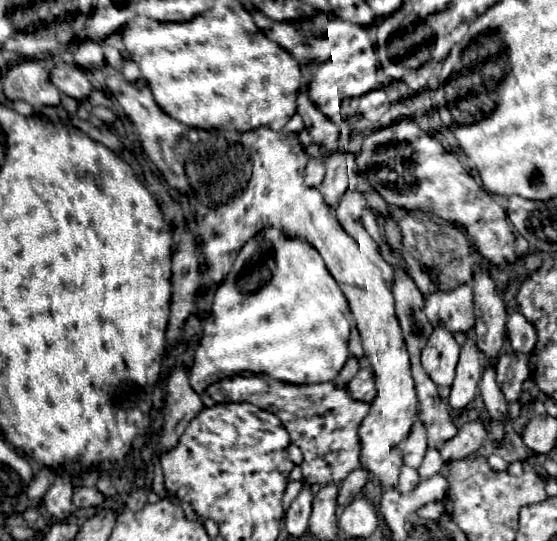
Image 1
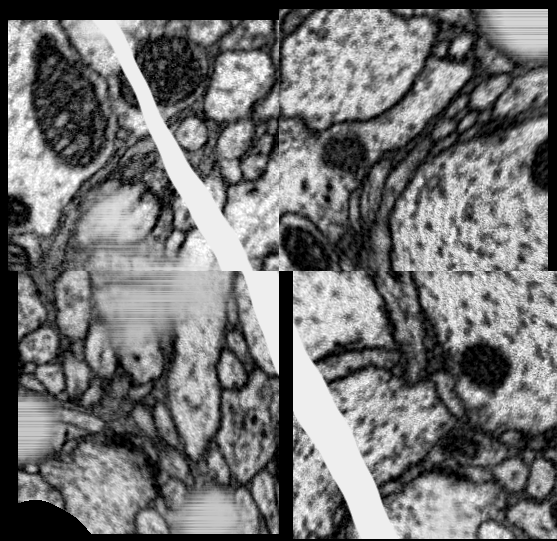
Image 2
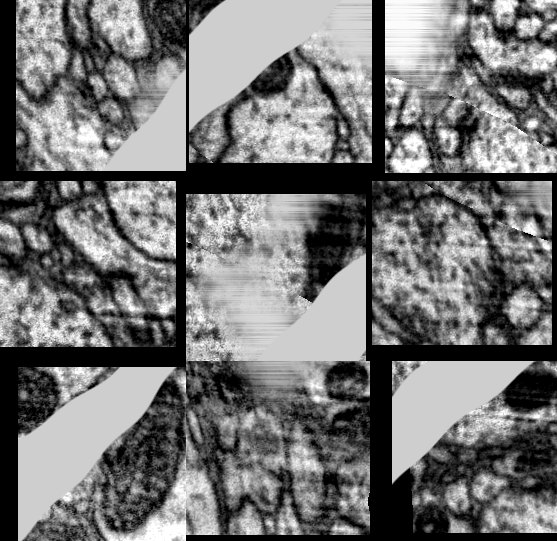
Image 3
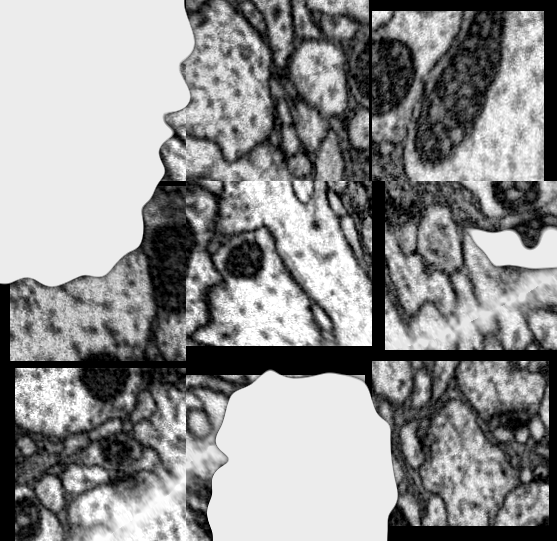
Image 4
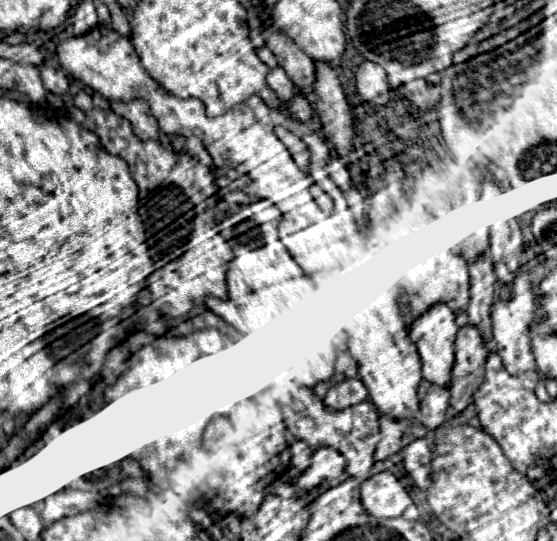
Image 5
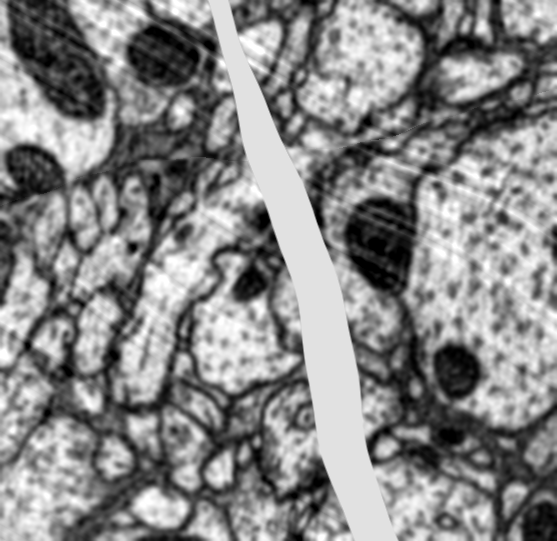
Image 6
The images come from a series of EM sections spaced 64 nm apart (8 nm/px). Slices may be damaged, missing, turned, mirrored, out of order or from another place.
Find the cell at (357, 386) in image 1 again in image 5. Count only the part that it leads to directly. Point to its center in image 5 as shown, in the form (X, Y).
(352, 392)

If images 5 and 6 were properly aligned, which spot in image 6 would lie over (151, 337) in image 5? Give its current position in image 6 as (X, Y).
(395, 371)

